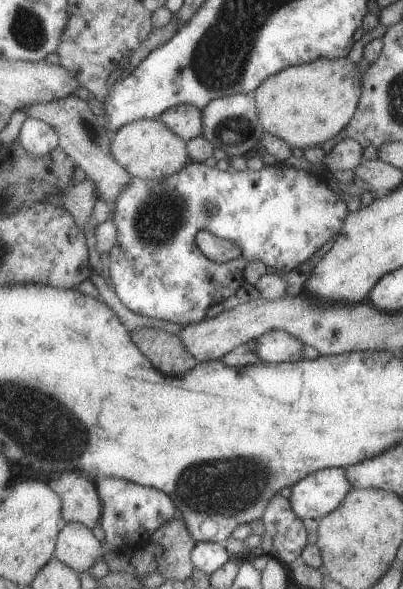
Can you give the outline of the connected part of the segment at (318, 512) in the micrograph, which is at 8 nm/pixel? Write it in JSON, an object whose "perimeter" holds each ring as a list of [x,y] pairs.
{"perimeter":[[[324,468],[291,485],[289,502],[301,520],[319,520],[341,505],[351,485],[344,468]]]}

